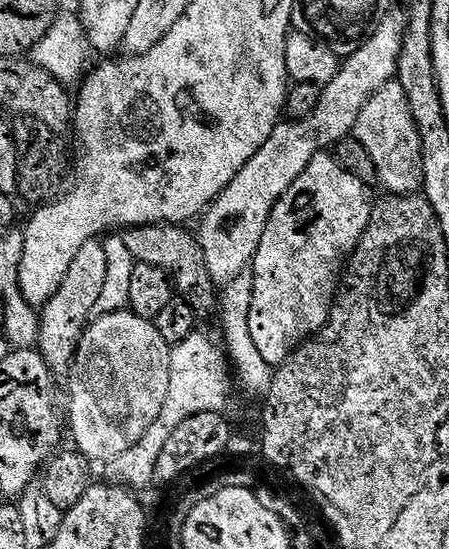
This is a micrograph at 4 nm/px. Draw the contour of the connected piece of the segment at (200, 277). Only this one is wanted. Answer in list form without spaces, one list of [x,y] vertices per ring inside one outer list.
[[[143,224],[139,228],[126,229],[122,237],[136,264],[152,264],[165,270],[171,278],[174,291],[187,300],[189,306],[193,306],[196,314],[203,314],[215,304],[217,285],[210,277],[196,233],[187,230],[178,224]]]

